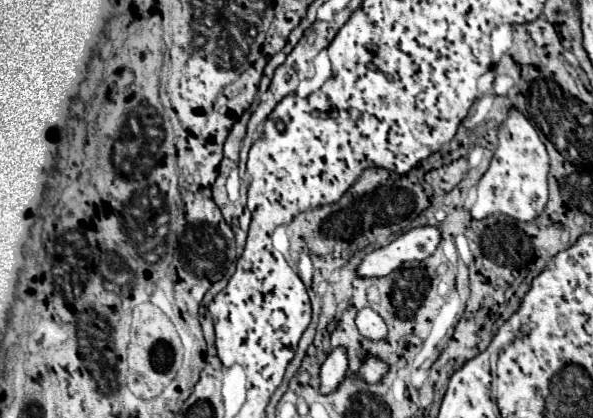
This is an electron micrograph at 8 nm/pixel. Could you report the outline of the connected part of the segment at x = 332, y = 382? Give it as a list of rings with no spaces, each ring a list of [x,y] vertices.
[[[342,347],[335,348],[320,368],[320,392],[330,394],[336,391],[348,369],[348,359]]]

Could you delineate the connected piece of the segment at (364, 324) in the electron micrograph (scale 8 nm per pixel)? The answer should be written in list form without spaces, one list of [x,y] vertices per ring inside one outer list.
[[[363,307],[359,313],[357,313],[357,329],[363,337],[371,339],[371,341],[381,341],[387,337],[387,325],[385,321],[381,319],[381,315],[377,311],[373,311],[371,307]]]

